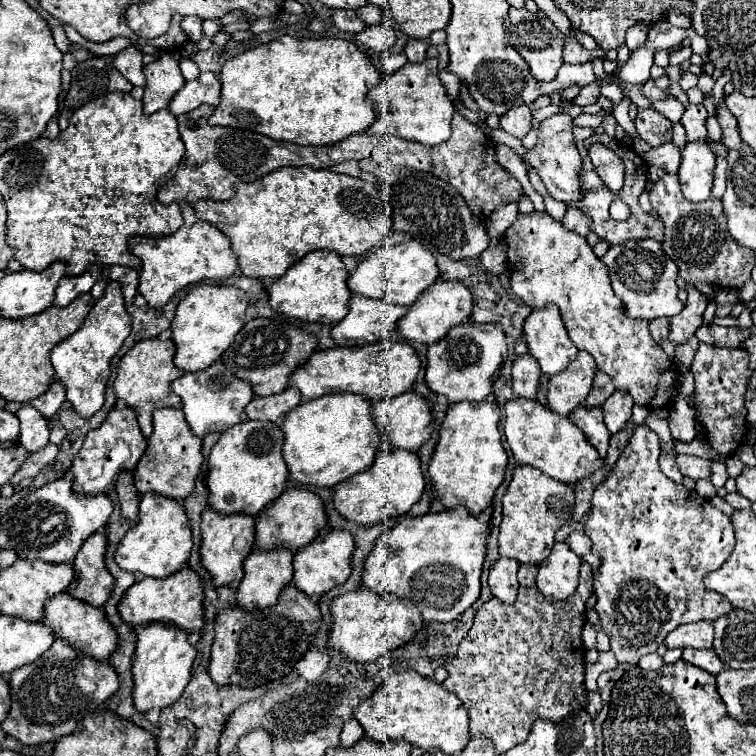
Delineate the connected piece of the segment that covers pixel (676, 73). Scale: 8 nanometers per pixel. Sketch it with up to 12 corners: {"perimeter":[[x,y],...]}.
{"perimeter":[[681,65],[667,66],[670,92],[687,107],[687,94],[679,86]]}

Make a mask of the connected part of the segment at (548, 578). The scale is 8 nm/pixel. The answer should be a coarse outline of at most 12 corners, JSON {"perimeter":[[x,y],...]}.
{"perimeter":[[556,542],[538,566],[536,588],[566,600],[578,586],[580,558]]}

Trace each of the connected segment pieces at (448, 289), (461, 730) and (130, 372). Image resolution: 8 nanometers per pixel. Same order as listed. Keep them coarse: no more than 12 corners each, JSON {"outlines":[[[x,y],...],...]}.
{"outlines":[[[436,280],[398,320],[406,340],[434,344],[472,314],[462,282]],[[416,670],[354,708],[366,738],[462,752],[462,702]],[[148,338],[122,356],[114,394],[144,438],[154,410],[180,406],[172,340]]]}

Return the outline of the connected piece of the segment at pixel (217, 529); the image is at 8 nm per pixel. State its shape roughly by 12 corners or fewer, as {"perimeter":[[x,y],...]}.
{"perimeter":[[202,512],[200,560],[234,586],[254,546],[254,516]]}

